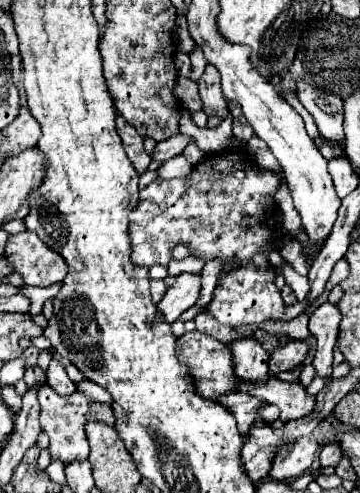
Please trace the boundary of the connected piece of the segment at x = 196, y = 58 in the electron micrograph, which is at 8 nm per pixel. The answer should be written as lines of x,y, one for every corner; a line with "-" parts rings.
197,47
189,57
191,57
191,81
197,83
201,79
201,73
205,71
207,61
205,61
205,57
201,53
201,47

